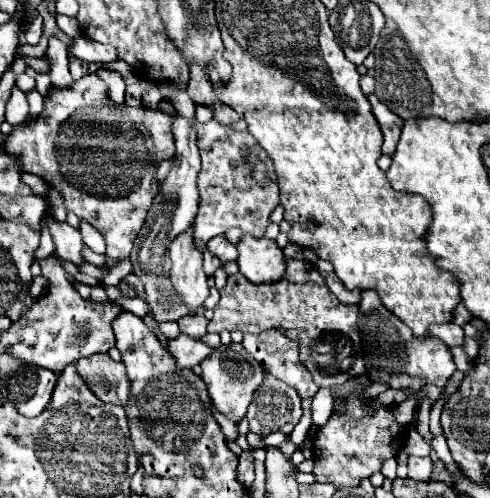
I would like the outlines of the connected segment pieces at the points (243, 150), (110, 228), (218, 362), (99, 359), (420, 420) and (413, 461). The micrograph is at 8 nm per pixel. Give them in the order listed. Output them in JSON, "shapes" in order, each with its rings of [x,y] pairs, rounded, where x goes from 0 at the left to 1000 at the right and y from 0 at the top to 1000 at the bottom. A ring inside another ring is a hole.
{"shapes":[[[[443,239],[402,251],[402,295],[410,307],[410,343],[402,351],[406,424],[394,452],[394,484],[402,496],[414,500],[431,476],[459,468],[471,456],[492,456],[496,468],[537,476],[549,452],[549,432],[569,412],[569,384],[565,367],[557,367],[557,331],[549,327],[549,311],[524,295],[524,283],[508,267],[476,263]],[[508,311],[524,311],[524,319],[545,331],[545,355],[553,359],[549,371],[533,371],[516,359]]],[[[173,151],[141,179],[104,179],[92,199],[92,219],[76,243],[47,259],[31,259],[10,295],[27,311],[43,311],[47,343],[80,351],[104,376],[120,380],[133,400],[133,416],[157,436],[178,440],[210,476],[218,492],[218,516],[255,520],[267,508],[271,484],[296,448],[300,424],[320,392],[316,343],[333,319],[357,311],[357,283],[349,267],[353,231],[324,219],[235,211],[218,187],[202,151]]],[[[480,689],[463,695],[451,693],[451,697],[439,701],[439,709],[431,717],[422,717],[410,729],[410,741],[414,741],[410,761],[422,773],[422,785],[431,793],[431,805],[439,813],[439,821],[451,833],[459,833],[463,841],[471,841],[480,853],[488,853],[488,845],[500,837],[504,817],[516,801],[516,789],[541,757],[541,745],[529,737],[529,729],[490,695],[490,691]]],[[[186,713],[153,729],[178,777],[214,809],[263,809],[263,761],[251,729],[235,729],[222,713]]],[[[867,801],[863,813],[855,813],[851,829],[847,829],[847,857],[867,886],[884,882],[884,873],[876,865],[876,825],[880,825],[880,809],[876,809],[876,801]]],[[[835,918],[835,962],[843,966],[876,966],[880,962],[880,942],[884,926],[876,918]]]]}

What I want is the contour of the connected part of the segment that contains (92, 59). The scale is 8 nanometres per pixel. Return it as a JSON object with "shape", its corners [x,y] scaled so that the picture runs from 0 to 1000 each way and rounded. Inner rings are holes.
{"shape":[[[161,70],[149,78],[149,94],[145,94],[145,110],[182,122],[182,127],[231,127],[239,122],[239,106],[231,94],[222,90],[202,90],[198,82],[178,78],[173,70]]]}

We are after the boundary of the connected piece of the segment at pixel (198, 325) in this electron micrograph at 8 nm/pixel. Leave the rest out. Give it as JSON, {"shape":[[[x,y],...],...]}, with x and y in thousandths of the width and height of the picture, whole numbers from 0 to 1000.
{"shape":[[[402,629],[402,633],[394,633],[394,637],[369,637],[365,645],[365,661],[369,661],[369,669],[373,673],[386,673],[390,681],[410,681],[418,669],[422,669],[422,641],[418,641],[418,633],[414,629]]]}

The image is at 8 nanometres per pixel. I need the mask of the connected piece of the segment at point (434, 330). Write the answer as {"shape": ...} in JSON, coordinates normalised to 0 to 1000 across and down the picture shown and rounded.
{"shape":[[[912,649],[912,653],[888,653],[880,657],[880,673],[900,681],[916,701],[920,697],[945,697],[949,689],[949,673],[945,673],[945,661],[929,649]]]}

